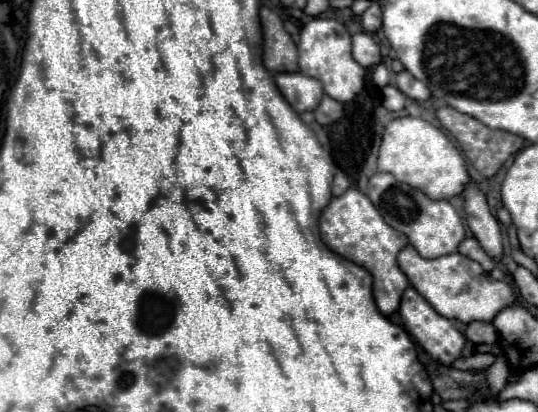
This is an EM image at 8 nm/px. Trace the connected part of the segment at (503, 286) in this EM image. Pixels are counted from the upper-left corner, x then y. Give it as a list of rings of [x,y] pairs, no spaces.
[[[407,246],[399,252],[397,262],[399,262],[399,268],[405,272],[405,276],[409,278],[411,286],[445,318],[461,320],[465,324],[493,322],[493,318],[501,310],[517,304],[517,296],[509,282],[505,282],[505,280],[499,282],[499,280],[485,276],[485,272],[481,270],[481,266],[477,262],[473,262],[471,258],[465,258],[457,252],[439,256],[433,260],[425,260],[417,254],[417,250],[413,246]]]

